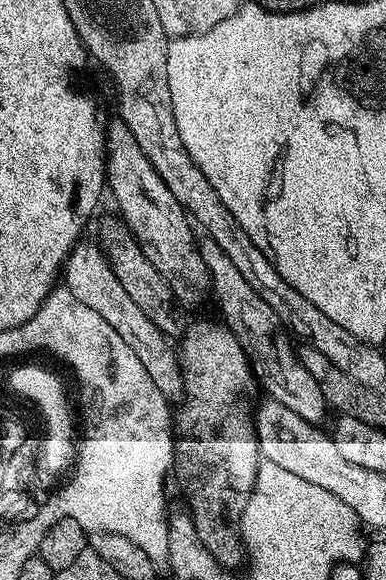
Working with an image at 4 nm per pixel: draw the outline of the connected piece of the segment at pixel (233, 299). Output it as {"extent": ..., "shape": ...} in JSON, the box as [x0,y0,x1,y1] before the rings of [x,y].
{"extent":[200,240,328,424],"shape":[[[209,240],[203,242],[200,253],[210,274],[213,297],[218,297],[218,308],[223,314],[221,317],[225,325],[240,340],[257,383],[266,389],[265,393],[269,397],[284,404],[284,408],[292,408],[296,416],[315,424],[321,423],[321,418],[328,414],[324,392],[320,392],[320,384],[316,384],[308,368],[302,366],[290,331],[283,326],[276,312],[272,312],[272,307],[256,292],[256,288],[252,288],[252,284],[244,280],[236,264],[232,264],[232,260],[224,256],[218,245]]]}

